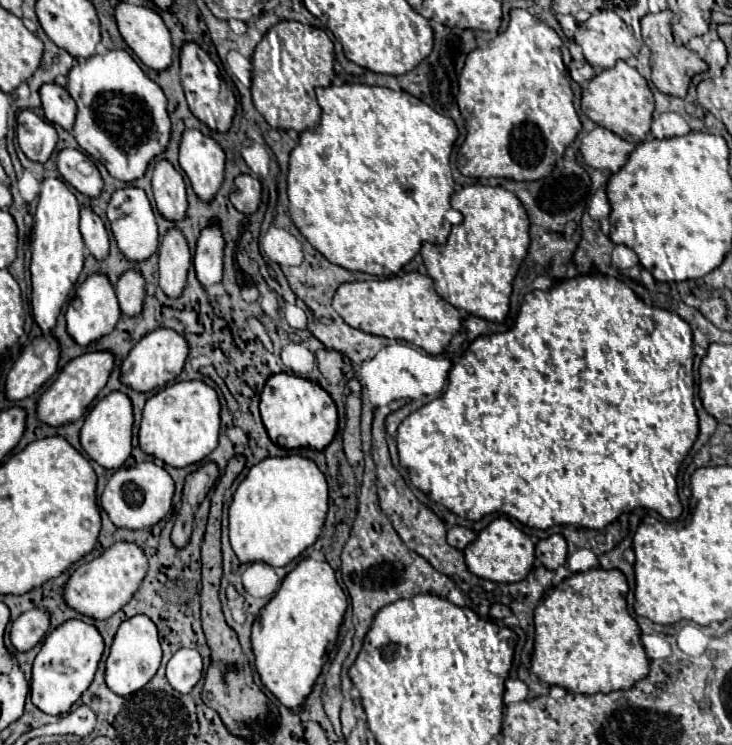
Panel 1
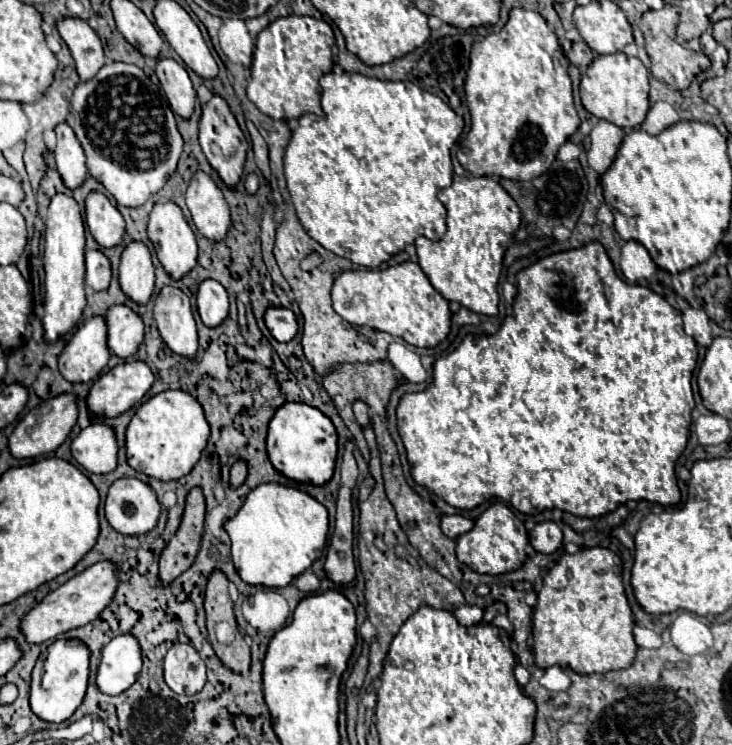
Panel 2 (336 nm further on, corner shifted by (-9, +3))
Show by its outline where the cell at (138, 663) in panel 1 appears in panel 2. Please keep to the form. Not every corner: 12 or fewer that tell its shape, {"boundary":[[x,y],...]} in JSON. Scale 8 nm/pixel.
{"boundary":[[118,635],[102,649],[96,685],[120,695],[136,681],[140,643]]}

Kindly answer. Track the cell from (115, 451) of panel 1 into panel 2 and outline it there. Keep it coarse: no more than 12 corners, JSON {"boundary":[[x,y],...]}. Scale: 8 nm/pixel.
{"boundary":[[92,423],[70,445],[90,473],[116,467],[116,437]]}

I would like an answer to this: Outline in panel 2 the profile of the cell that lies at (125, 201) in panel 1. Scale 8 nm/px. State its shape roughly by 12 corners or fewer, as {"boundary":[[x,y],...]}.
{"boundary":[[140,241],[122,253],[120,287],[146,305],[154,293],[152,257]]}

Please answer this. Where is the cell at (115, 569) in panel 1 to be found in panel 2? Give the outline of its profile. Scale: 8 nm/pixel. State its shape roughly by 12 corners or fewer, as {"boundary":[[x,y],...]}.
{"boundary":[[100,561],[50,591],[20,619],[28,643],[94,621],[116,593]]}

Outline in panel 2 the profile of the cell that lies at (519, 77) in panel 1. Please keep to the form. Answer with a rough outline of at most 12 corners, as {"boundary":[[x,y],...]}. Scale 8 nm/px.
{"boundary":[[512,9],[472,45],[472,175],[530,181],[580,125],[558,37]]}

